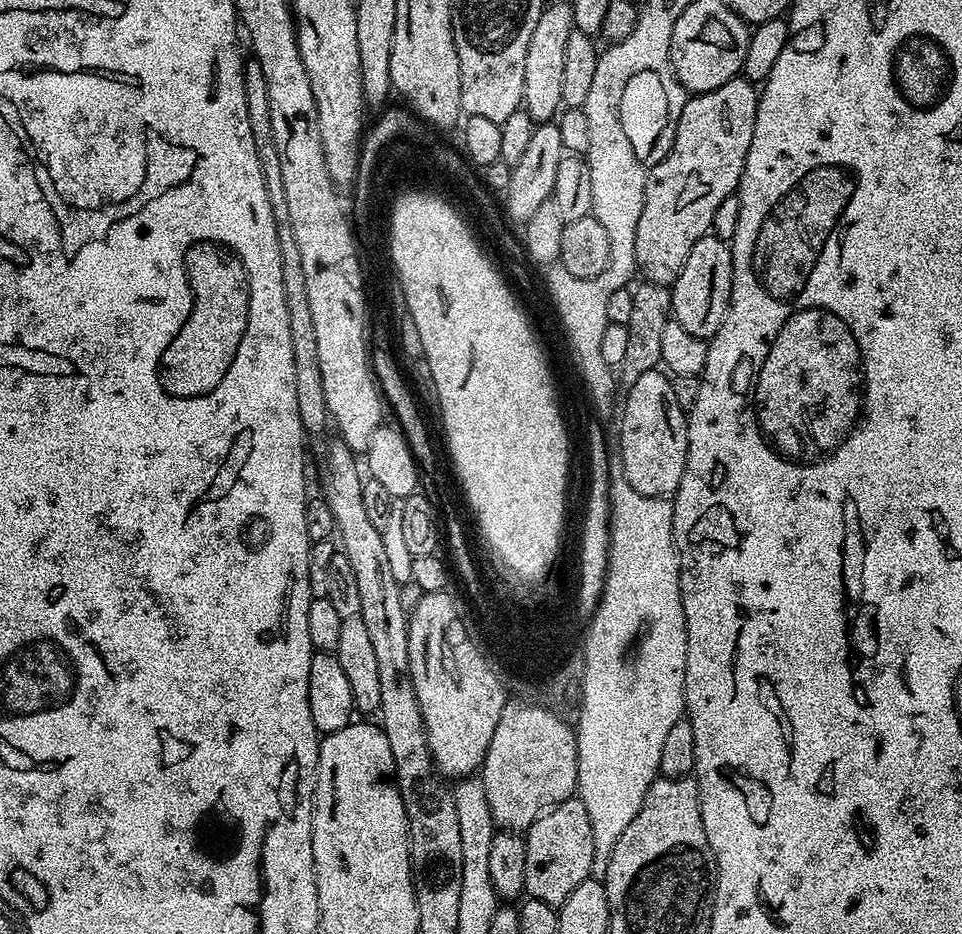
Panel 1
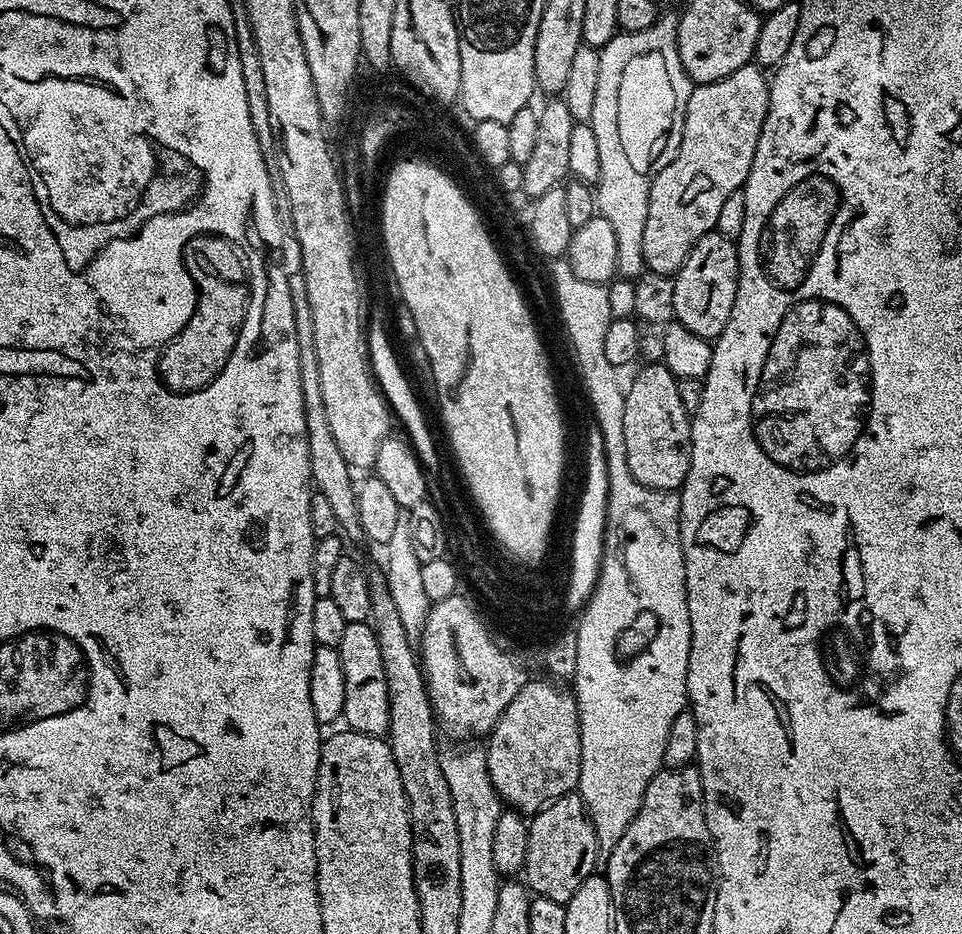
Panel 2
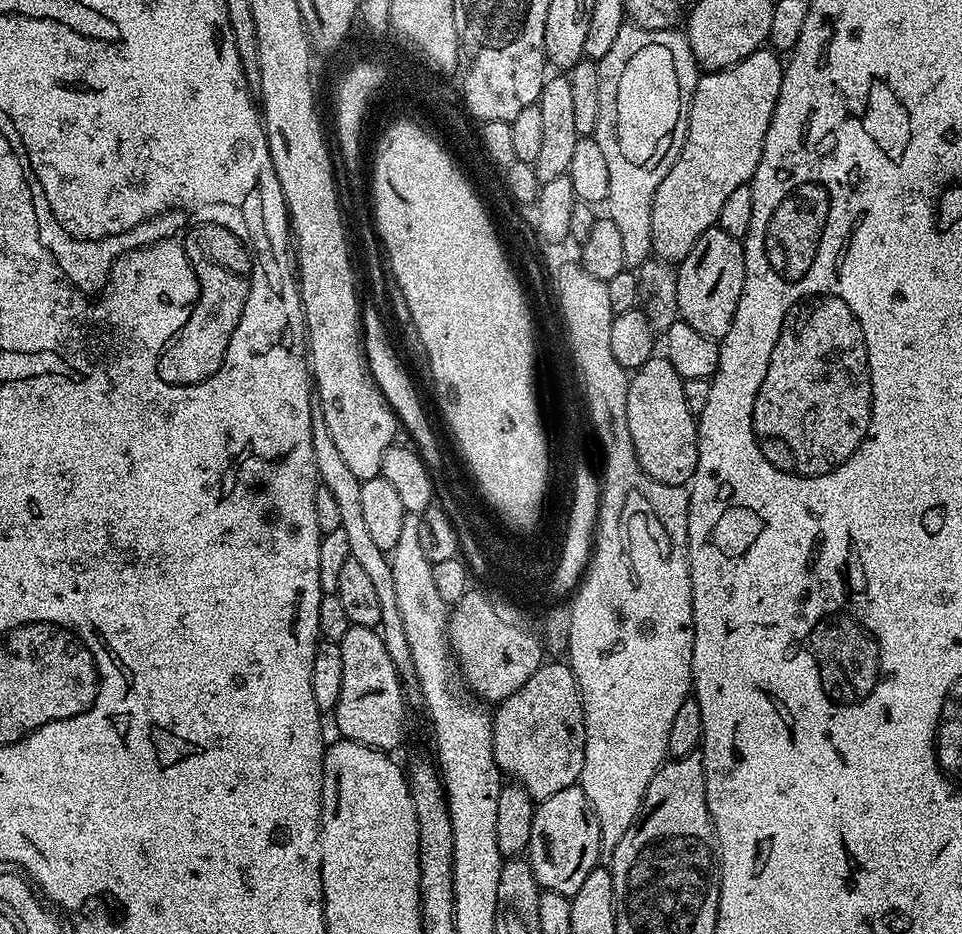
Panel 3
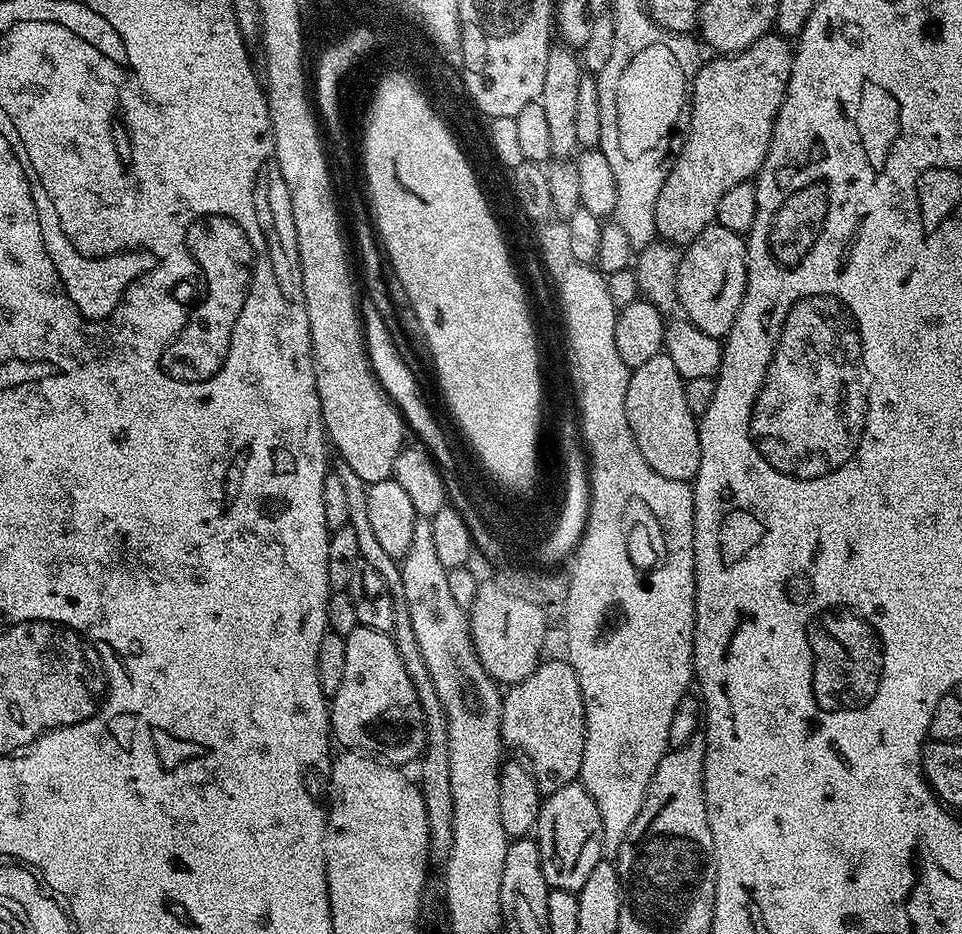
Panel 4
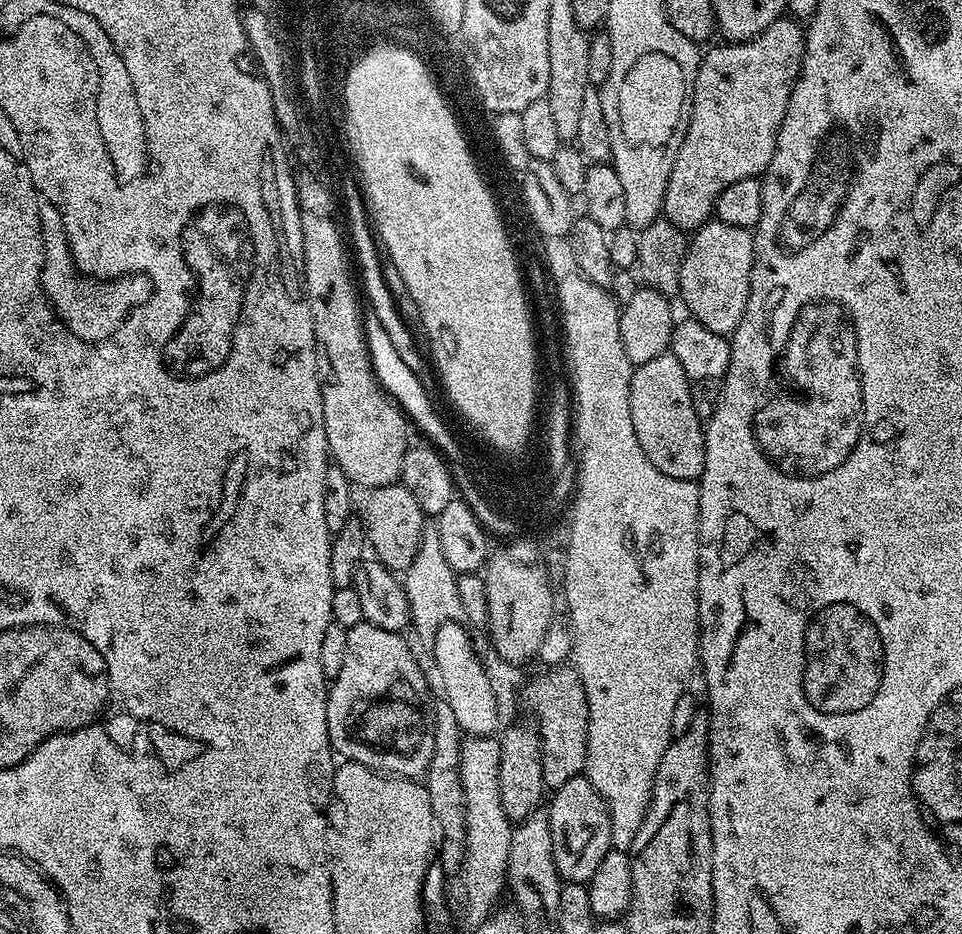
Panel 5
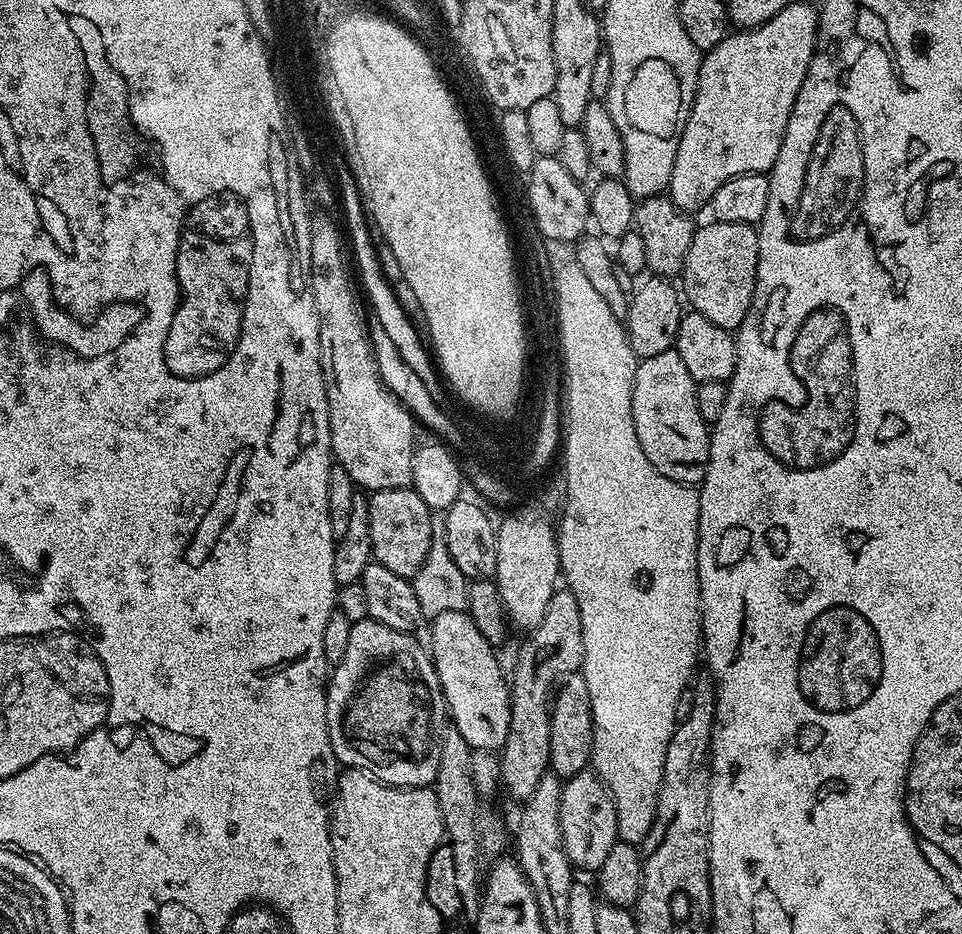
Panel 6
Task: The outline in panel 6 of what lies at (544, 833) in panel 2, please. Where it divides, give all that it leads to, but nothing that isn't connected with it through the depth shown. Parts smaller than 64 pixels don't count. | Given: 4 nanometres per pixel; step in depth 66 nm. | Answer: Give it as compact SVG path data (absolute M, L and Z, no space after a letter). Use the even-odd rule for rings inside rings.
M591 770L567 777L563 781L563 785L560 825L562 826L562 842L568 855L568 861L571 862L573 869L585 868L586 871L595 873L602 866L602 862L606 862L606 854L610 854L610 850L618 842L618 814L616 813L614 798L608 787L600 781L600 777Z

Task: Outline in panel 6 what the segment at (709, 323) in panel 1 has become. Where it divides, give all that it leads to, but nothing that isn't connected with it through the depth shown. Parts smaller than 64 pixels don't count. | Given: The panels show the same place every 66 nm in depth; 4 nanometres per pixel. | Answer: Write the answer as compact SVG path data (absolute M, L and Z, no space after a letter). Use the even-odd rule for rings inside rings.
M716 220L703 228L697 227L686 254L682 273L682 292L691 311L710 318L714 326L729 330L739 328L748 318L748 311L756 293L759 231L750 224L735 224Z

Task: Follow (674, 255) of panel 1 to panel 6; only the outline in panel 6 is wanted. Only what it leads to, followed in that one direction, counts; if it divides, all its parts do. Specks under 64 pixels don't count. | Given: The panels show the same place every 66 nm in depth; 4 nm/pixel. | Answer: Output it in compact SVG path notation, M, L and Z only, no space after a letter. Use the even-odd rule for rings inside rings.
M790 2L782 10L778 10L778 14L774 14L774 18L762 22L757 28L729 31L724 40L718 42L718 46L714 46L709 52L703 53L698 82L696 83L696 97L692 103L690 118L680 135L678 154L674 158L674 170L670 174L670 182L666 189L667 195L683 212L696 214L696 211L703 204L704 207L711 205L712 196L718 190L718 186L722 186L722 182L730 182L730 178L738 178L747 172L771 173L774 162L778 158L778 150L784 141L786 122L790 122L790 110L794 110L794 102L798 98L798 90L802 90L802 82L806 78L806 70L810 66L812 56L816 52L816 30L819 27L820 14L815 7L811 8L808 4Z

